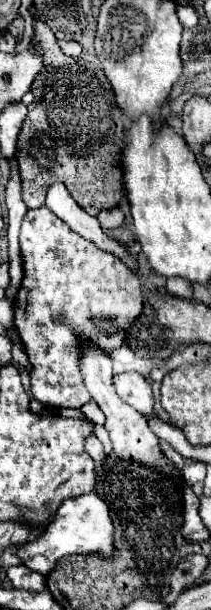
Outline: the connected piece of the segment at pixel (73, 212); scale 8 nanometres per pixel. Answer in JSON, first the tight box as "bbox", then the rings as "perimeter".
{"bbox":[45,183,135,267],"perimeter":[[[53,183],[49,185],[47,189],[47,197],[45,197],[45,205],[55,211],[55,215],[67,223],[75,233],[79,233],[81,237],[93,241],[99,249],[103,251],[109,251],[117,257],[123,259],[125,265],[133,267],[135,265],[135,259],[129,257],[129,253],[113,239],[109,239],[103,231],[101,231],[101,225],[97,221],[97,217],[89,215],[87,211],[83,211],[83,207],[79,207],[75,203],[75,199],[69,195],[69,191],[63,187],[63,183]]]}

